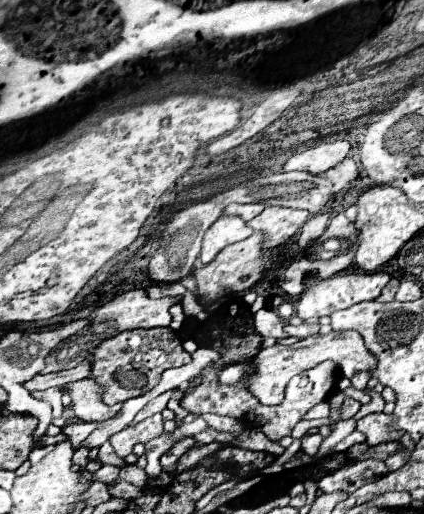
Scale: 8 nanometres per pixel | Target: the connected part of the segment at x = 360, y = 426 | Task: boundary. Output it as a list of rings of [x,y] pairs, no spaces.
[[[371,413],[357,421],[357,431],[365,433],[369,445],[379,445],[387,441],[399,441],[403,437],[403,431],[393,427],[395,417],[385,413]]]

